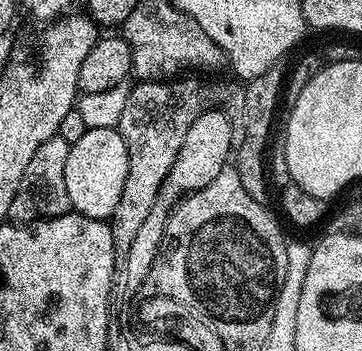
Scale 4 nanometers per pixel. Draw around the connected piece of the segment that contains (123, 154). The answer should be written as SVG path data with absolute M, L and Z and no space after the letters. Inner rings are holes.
M85 128L82 138L70 145L66 158L66 194L70 194L71 211L78 216L111 221L122 198L127 173L128 151L120 131L115 128Z

